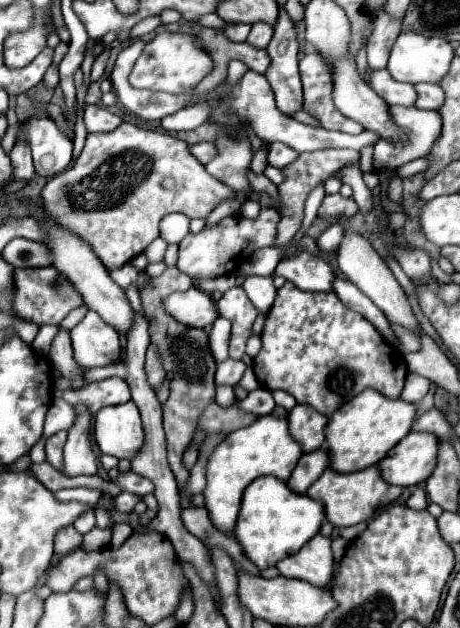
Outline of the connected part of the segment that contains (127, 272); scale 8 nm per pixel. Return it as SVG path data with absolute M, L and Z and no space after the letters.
M131 264L121 266L121 270L111 270L109 274L111 274L111 278L113 278L121 288L127 288L131 282L135 282L135 284L141 288L141 286L145 284L145 280L149 278L145 272L135 270Z

